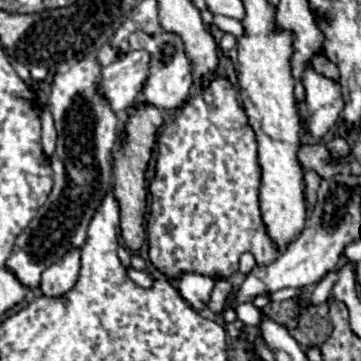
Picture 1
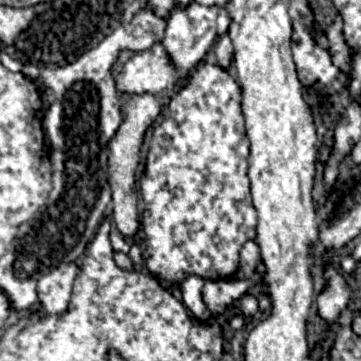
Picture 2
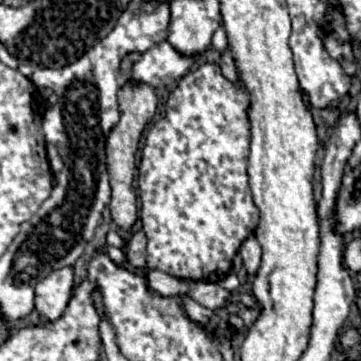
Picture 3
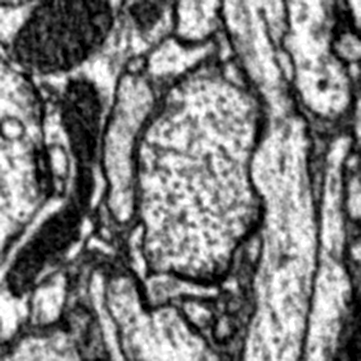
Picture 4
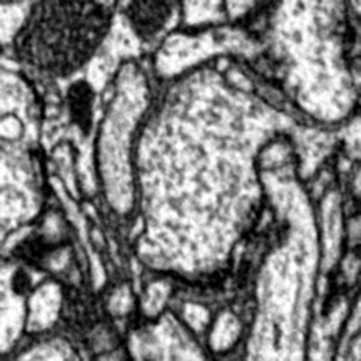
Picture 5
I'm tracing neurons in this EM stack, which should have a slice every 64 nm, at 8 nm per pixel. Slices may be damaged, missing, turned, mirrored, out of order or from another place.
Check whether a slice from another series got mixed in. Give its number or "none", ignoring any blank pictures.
none

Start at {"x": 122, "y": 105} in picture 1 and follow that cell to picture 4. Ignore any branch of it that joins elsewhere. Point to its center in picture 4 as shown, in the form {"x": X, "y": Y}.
{"x": 169, "y": 62}

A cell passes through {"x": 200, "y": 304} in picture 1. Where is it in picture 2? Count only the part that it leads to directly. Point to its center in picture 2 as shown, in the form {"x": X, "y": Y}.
{"x": 191, "y": 287}

